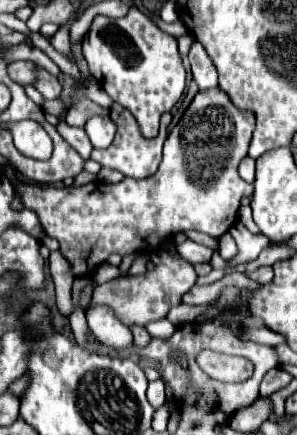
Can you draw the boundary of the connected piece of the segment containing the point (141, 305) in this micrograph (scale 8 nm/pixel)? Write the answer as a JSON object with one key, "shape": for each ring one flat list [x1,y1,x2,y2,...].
{"shape":[[155,252,153,264,155,268,147,276,123,276,121,280,111,280,107,284,97,286,91,304,111,306,115,316,127,326,131,324,145,326,151,320,165,318,169,308,177,306,181,302,181,296,195,284,197,274,193,270,193,264,189,264,177,252]]}

